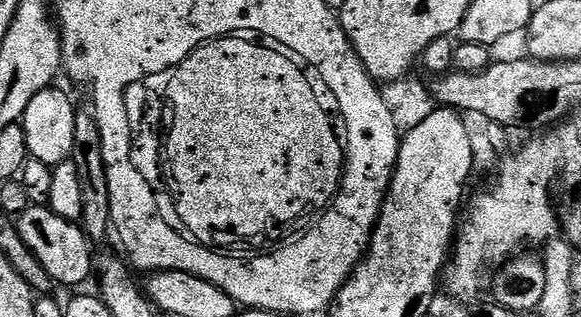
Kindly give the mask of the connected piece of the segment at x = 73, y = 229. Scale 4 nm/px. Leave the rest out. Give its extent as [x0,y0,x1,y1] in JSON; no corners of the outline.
[17,205,96,287]

